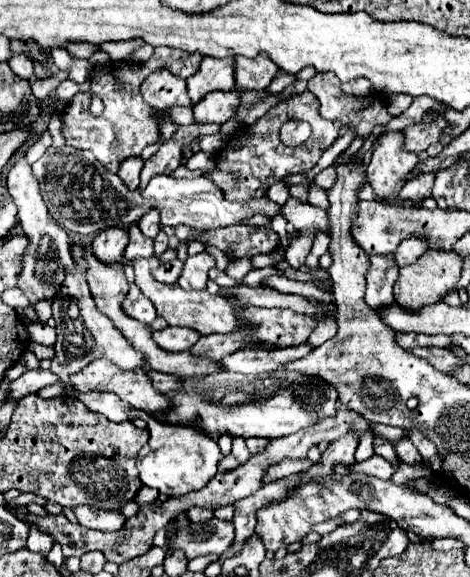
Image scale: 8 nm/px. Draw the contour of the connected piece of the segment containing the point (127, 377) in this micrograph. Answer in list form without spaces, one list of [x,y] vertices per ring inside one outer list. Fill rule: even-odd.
[[[94,359],[90,365],[86,365],[84,369],[78,373],[70,375],[70,383],[74,385],[78,391],[82,393],[88,393],[88,391],[112,391],[116,393],[120,399],[128,401],[132,407],[136,409],[142,409],[150,415],[158,413],[158,411],[164,411],[168,399],[162,397],[158,391],[154,391],[148,375],[144,373],[144,369],[130,369],[130,371],[124,371],[116,365],[112,365],[108,359]]]

